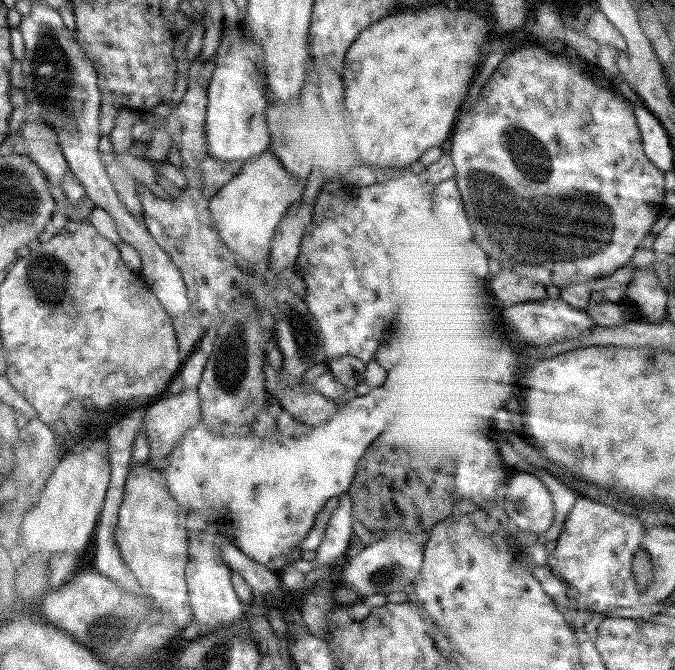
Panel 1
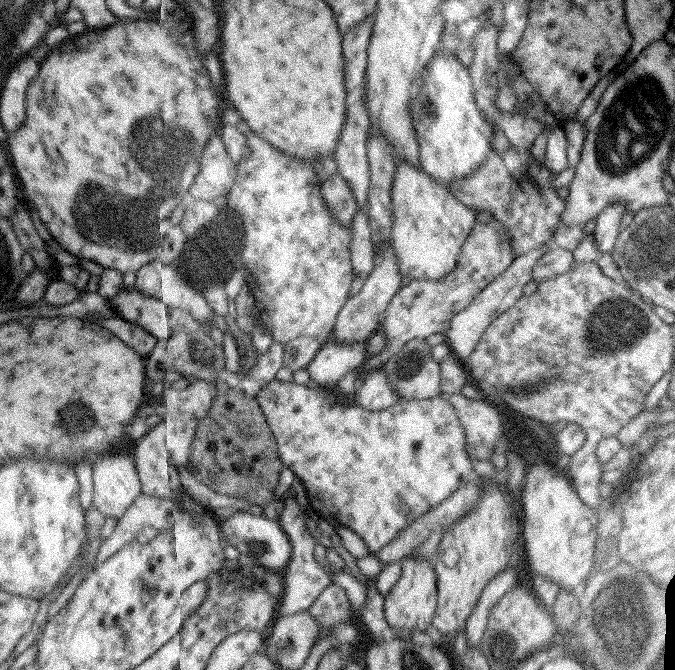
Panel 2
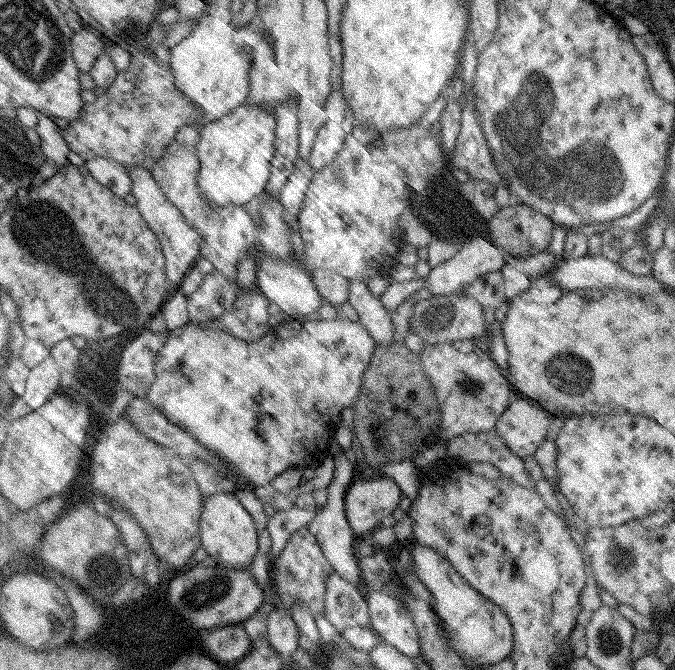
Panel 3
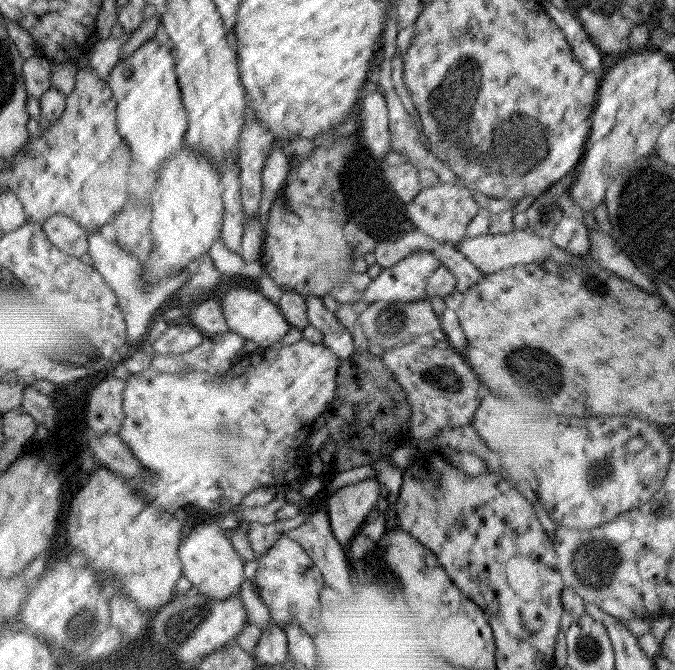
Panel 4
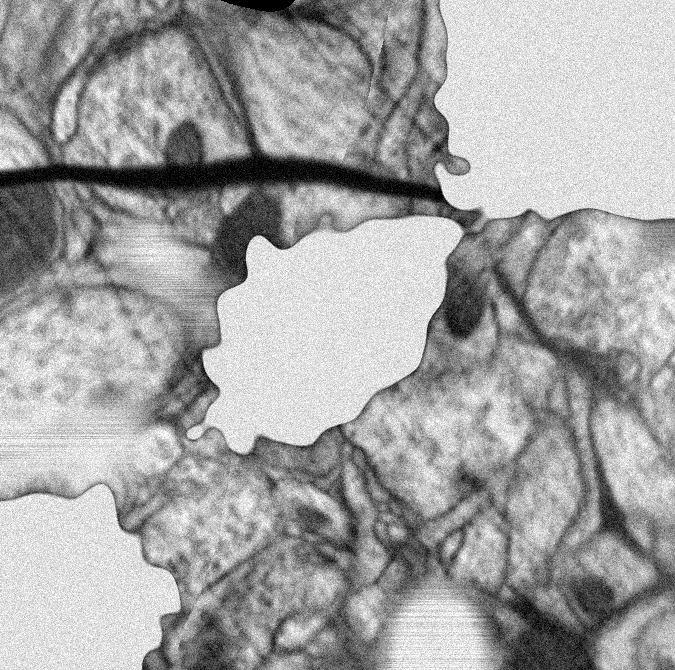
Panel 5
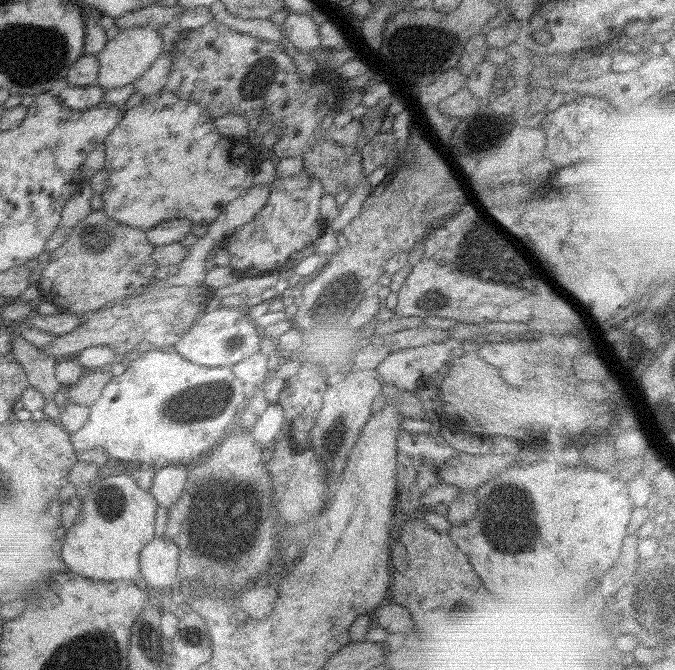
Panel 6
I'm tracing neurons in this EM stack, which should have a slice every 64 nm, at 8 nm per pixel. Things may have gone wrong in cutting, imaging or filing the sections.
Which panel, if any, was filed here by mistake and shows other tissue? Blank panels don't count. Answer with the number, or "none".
6

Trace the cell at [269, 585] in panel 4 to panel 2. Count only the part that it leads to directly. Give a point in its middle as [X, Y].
[334, 607]

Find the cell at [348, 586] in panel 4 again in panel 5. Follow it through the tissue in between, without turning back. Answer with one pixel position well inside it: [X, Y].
[372, 557]

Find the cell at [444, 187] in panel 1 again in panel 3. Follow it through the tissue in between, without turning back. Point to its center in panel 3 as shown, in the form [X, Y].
[470, 153]

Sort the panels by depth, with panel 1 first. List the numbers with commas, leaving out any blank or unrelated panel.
1, 5, 2, 3, 4

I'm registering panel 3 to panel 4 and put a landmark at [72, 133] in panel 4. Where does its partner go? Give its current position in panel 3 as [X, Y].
[121, 97]

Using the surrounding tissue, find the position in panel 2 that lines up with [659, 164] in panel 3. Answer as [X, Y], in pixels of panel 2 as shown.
[34, 200]

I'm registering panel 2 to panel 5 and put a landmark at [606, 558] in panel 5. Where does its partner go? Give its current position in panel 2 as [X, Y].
[514, 608]

